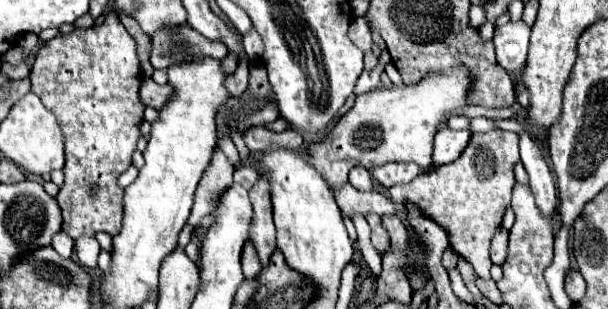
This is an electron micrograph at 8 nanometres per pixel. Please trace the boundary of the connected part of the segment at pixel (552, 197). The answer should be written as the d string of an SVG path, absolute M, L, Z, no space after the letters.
M527 132L519 134L519 146L521 146L521 162L529 174L529 184L531 184L535 202L547 216L551 216L555 206L558 205L558 195L549 164L545 162L541 148Z

